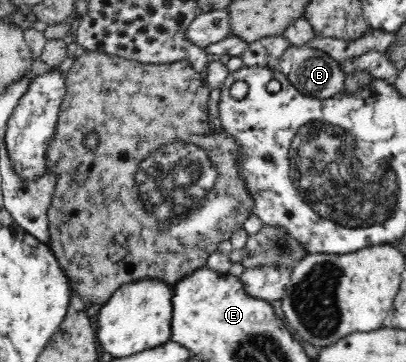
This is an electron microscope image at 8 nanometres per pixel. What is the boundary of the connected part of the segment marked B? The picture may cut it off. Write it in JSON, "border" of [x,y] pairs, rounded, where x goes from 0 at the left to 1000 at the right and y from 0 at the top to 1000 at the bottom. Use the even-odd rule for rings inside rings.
{"border":[[[714,122],[687,152],[675,182],[717,224],[719,238],[739,257],[783,273],[808,273],[808,268],[825,265],[845,246],[855,213],[847,188],[820,157],[759,124],[727,127]]]}

